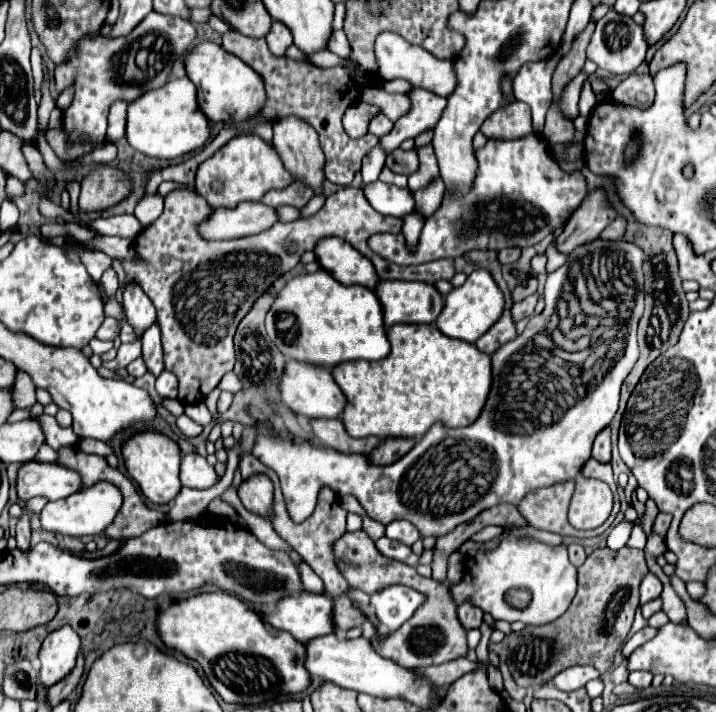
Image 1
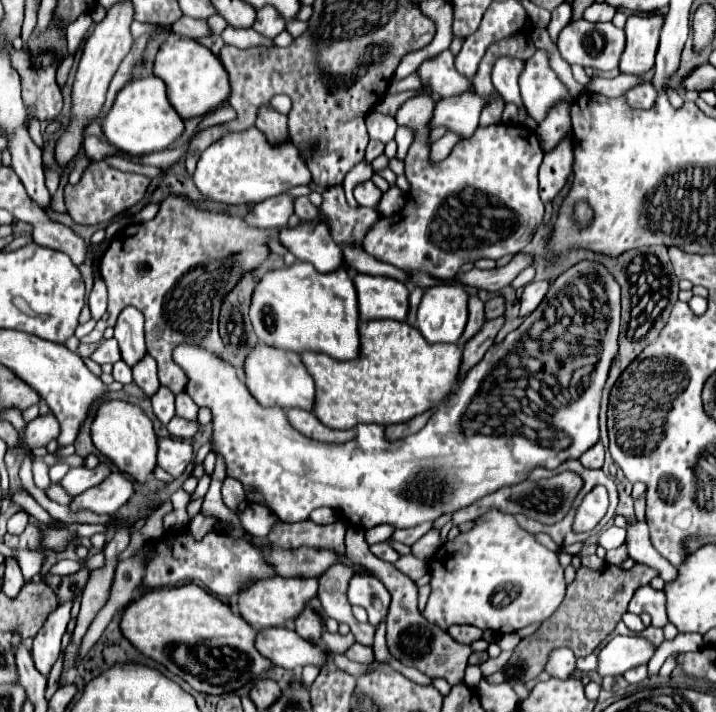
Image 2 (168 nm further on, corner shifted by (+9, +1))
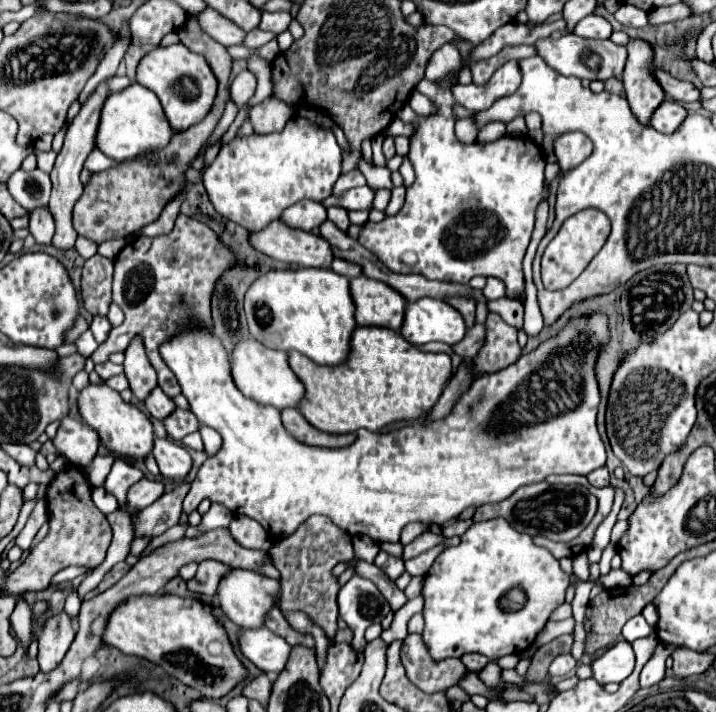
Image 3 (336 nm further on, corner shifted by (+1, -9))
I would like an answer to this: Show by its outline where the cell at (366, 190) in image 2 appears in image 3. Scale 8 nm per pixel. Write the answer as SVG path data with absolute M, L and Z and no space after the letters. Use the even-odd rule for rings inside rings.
M361 186L361 188L351 188L347 192L343 192L339 198L329 196L327 200L321 200L321 204L327 208L339 206L345 210L371 210L373 198L375 198L375 192L369 186Z

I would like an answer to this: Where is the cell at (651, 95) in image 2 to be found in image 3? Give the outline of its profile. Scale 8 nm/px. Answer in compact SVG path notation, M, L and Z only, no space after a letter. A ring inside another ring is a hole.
M663 100L663 104L659 104L659 110L655 110L655 116L651 116L651 126L659 132L675 132L685 116L687 112L681 104L673 100Z

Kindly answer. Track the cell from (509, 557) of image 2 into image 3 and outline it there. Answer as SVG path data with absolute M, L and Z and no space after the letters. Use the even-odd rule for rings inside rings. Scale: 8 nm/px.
M503 518L473 524L463 536L459 546L445 548L433 562L425 576L425 630L423 642L427 644L433 660L449 656L461 658L467 652L485 654L489 660L527 650L553 610L565 602L569 576L561 570L559 560L545 548L535 546L531 536L517 532Z

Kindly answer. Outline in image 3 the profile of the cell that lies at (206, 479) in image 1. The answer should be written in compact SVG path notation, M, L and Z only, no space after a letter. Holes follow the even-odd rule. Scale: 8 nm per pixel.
M169 438L155 440L153 456L157 460L157 466L163 474L163 478L169 478L169 480L183 480L193 466L189 452L181 444L177 444Z

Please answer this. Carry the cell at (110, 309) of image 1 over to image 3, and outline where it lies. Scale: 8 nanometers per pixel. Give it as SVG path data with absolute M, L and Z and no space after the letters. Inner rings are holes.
M79 316L77 320L75 320L75 326L67 332L67 336L65 336L65 344L69 344L69 342L75 342L83 332L87 332L89 330L89 324L87 324L87 320L83 318L83 316Z

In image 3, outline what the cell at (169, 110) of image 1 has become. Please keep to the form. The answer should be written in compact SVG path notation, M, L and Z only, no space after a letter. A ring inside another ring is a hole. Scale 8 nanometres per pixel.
M133 82L129 88L109 94L109 98L105 100L97 130L97 148L109 158L125 162L125 160L135 160L143 154L153 154L163 150L171 142L173 134L175 132L167 124L167 116L155 92Z

